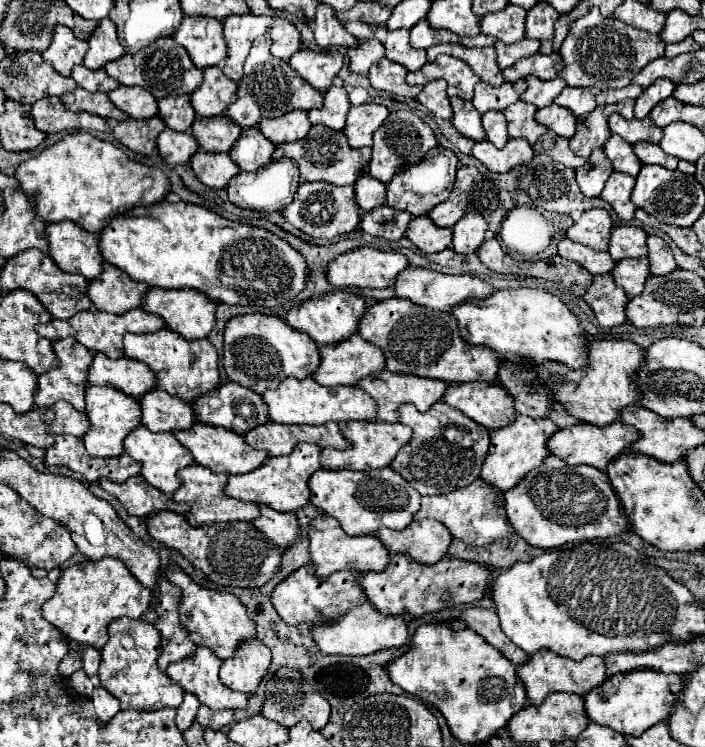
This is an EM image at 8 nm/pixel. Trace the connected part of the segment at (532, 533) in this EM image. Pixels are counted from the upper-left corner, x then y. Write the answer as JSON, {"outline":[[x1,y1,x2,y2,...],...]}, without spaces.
{"outline":[[548,456,540,468,528,472,522,482,508,490,504,494,504,508,516,534,544,550,568,542,612,538,628,530,628,518,606,472,594,466,568,466,556,456]]}

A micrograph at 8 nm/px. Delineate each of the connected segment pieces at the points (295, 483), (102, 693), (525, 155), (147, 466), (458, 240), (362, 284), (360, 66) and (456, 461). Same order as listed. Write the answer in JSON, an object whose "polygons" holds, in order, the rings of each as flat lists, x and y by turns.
{"polygons":[[[298,444,292,454,280,458,268,458,264,466,256,468,250,474,230,476,226,494,244,502,266,504,268,508,278,512,296,512,308,504,308,496,310,496,308,478,318,468,320,468,320,448,316,444]],[[94,688,92,702,94,702,94,708,96,708,96,716,98,716,102,722,108,722,110,718,114,718,114,716,120,712,120,704,118,704,116,698,114,698,112,694,108,694,108,690,104,690,104,688]],[[510,138,504,148,496,148,492,142,484,140,474,144,472,156,478,158,490,172,508,172,514,166,532,160,534,150,530,154,530,144,524,138]],[[138,426,136,430,132,430,126,440,124,440,124,448,126,454,132,456,134,460,142,462,142,476,148,484,156,486,160,492,172,496,178,488,180,488,180,476,178,470,192,466,192,454,188,454,188,450,184,450,184,446,174,438,172,432,150,432,146,426]],[[466,214,460,222,456,222,452,230,454,230,454,240,452,240,454,250,458,254,474,254,484,242,488,222,480,214]],[[356,248,332,260,328,266,328,282,342,288,390,288,396,276,408,266,408,258,400,252]],[[360,40,356,48,348,50,350,70,356,74,368,74,370,66,384,58,384,46,376,40]],[[436,402,428,412,418,412,412,404,400,406,400,422,410,426,414,436,398,452,390,468,402,474,422,496,424,494,448,494,452,490,464,488,480,476,482,462,490,446,490,432,464,416,460,410,448,406,446,402]]]}

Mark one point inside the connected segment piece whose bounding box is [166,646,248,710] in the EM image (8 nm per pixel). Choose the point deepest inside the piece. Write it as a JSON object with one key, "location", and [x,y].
{"location":[199,674]}

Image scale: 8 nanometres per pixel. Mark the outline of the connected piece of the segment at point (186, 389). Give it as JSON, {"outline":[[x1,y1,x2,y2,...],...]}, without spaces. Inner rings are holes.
{"outline":[[162,328,150,334,126,334,124,336,124,350,128,358,136,358,150,366,156,372,158,386,168,394,192,404,198,396,214,390,220,386,220,372,218,372,218,352,216,348,204,340,184,340,180,334]]}

